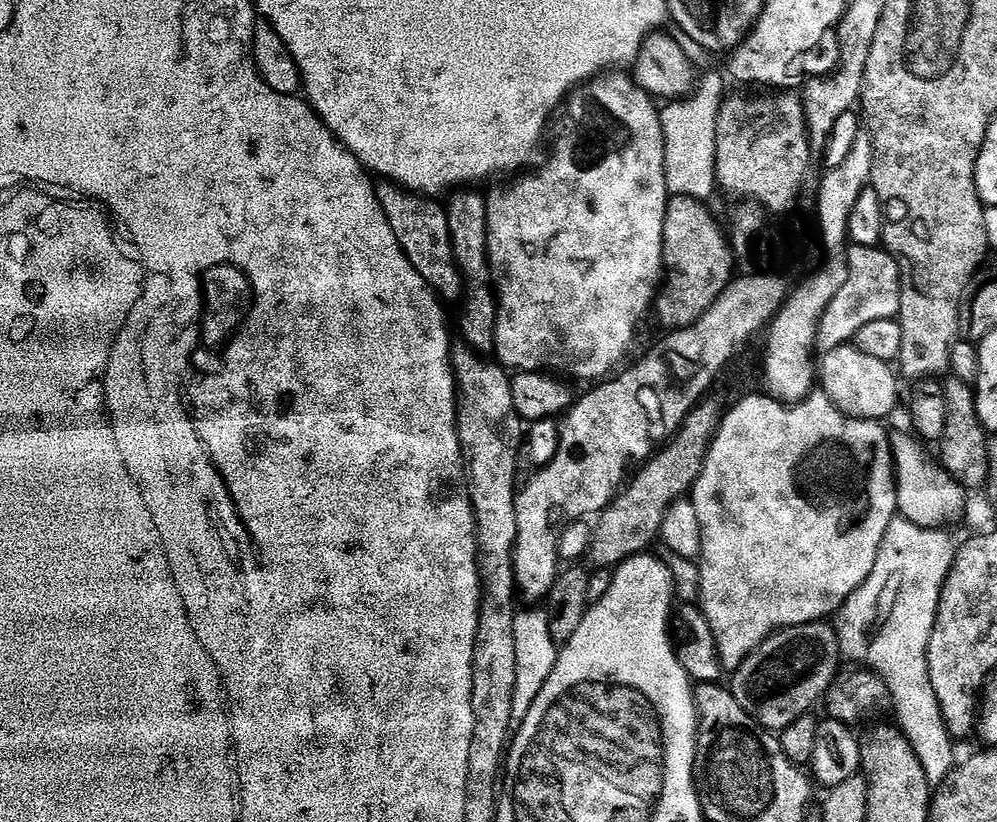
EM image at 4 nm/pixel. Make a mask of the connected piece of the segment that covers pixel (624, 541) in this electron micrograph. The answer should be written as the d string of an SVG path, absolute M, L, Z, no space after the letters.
M704 398L689 413L688 417L682 422L675 436L663 445L653 455L647 464L643 465L627 481L626 487L617 495L616 499L599 513L592 530L592 547L590 549L590 560L593 560L600 568L615 569L624 563L631 556L639 556L647 553L652 543L657 543L660 531L663 526L663 519L667 512L677 500L685 499L691 493L693 486L698 482L702 474L702 466L706 462L706 454L714 442L716 432L720 428L720 421L723 420L726 411L725 405L720 405L716 400Z

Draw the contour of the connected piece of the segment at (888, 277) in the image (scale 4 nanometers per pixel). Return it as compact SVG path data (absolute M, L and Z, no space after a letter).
M852 244L848 250L848 277L846 286L834 294L830 306L816 326L816 345L821 353L841 348L855 341L858 330L882 318L896 318L900 314L901 261L883 247Z

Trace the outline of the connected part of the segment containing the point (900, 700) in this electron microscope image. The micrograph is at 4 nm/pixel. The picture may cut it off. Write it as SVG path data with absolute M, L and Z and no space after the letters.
M903 518L892 520L870 578L850 594L838 613L840 624L835 625L841 653L860 660L856 662L863 662L885 680L891 707L896 708L895 723L912 744L914 754L918 754L918 762L922 762L932 786L942 785L957 763L952 749L954 738L942 718L928 669L930 634L936 625L944 579L958 551L957 545L952 545L947 534L940 531L944 530L923 528Z

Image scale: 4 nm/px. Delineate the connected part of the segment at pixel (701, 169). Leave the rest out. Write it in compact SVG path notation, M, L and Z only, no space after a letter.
M708 72L699 77L698 85L691 96L665 103L660 108L666 186L672 196L708 202L711 201L712 191L717 191L716 131L718 114L725 99L723 78L716 72Z

